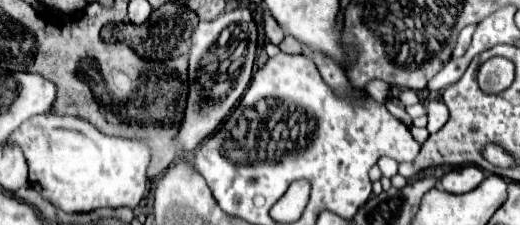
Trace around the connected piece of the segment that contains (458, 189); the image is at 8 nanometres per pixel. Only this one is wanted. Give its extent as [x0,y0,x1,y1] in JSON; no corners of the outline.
[441,166,483,194]

